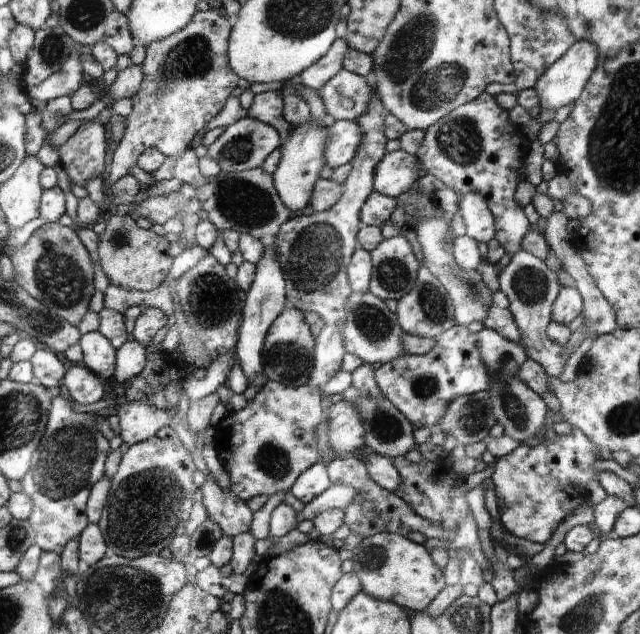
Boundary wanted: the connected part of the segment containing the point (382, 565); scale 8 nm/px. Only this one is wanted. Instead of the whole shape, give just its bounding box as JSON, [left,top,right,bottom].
[352,532,445,613]

